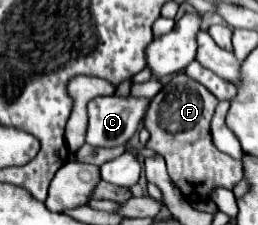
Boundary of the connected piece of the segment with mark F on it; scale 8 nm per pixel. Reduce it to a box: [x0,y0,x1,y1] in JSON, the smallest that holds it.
[144,72,242,202]

